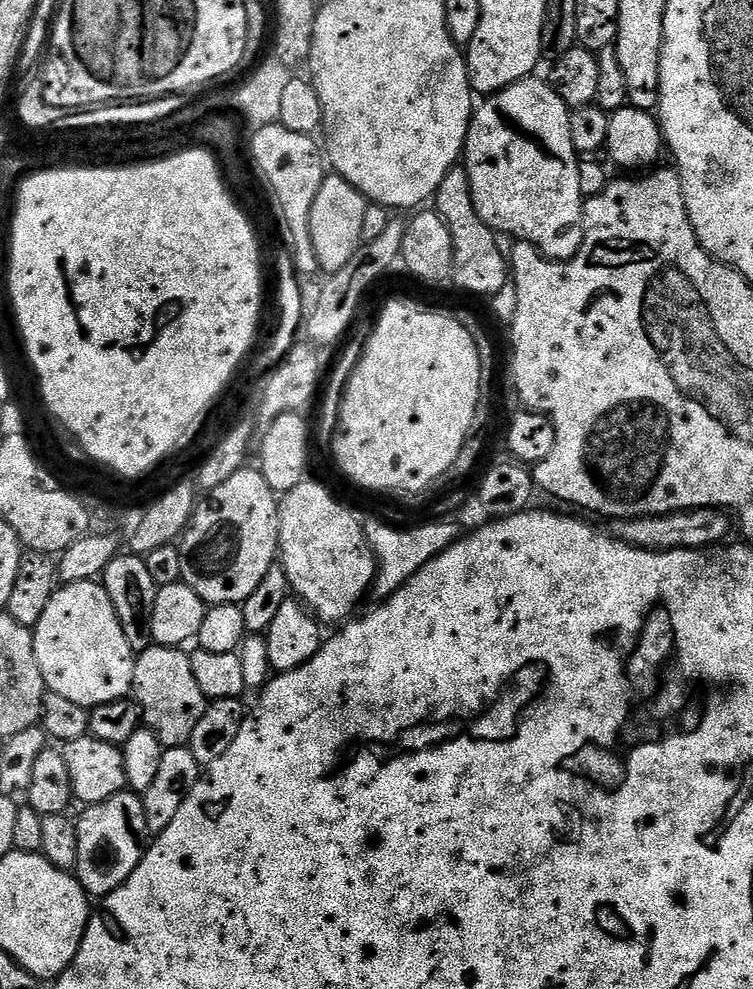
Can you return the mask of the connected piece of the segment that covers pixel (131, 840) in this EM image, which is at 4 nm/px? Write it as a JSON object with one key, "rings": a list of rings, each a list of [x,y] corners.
{"rings":[[[125,790],[111,796],[106,802],[89,804],[83,809],[80,820],[75,821],[78,838],[78,858],[74,875],[84,891],[92,898],[109,896],[118,886],[134,874],[150,840],[144,801],[137,793]]]}

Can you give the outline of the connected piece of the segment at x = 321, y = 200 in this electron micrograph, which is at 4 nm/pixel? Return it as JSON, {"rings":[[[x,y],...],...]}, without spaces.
{"rings":[[[335,174],[325,175],[322,186],[314,198],[314,206],[310,206],[310,238],[314,242],[314,254],[320,263],[321,273],[331,274],[342,270],[342,266],[346,266],[346,262],[350,262],[350,258],[354,258],[354,254],[362,247],[362,222],[366,218],[369,203],[357,188],[346,182],[346,178]]]}

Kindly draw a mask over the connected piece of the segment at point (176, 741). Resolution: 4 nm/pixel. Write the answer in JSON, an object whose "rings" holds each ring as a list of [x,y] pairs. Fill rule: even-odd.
{"rings":[[[153,646],[139,653],[134,666],[132,690],[140,706],[143,723],[165,748],[185,747],[194,734],[194,726],[198,726],[198,718],[202,718],[210,703],[194,678],[191,655],[180,648]]]}

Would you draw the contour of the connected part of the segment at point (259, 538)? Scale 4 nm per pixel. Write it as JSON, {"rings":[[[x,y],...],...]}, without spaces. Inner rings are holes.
{"rings":[[[245,466],[239,472],[231,474],[222,486],[209,491],[208,501],[197,507],[192,515],[192,523],[179,541],[182,558],[183,583],[189,584],[204,600],[205,605],[239,604],[243,605],[254,590],[258,590],[258,582],[266,578],[266,574],[277,563],[280,547],[280,502],[277,493],[266,482],[266,478],[255,467]]]}

